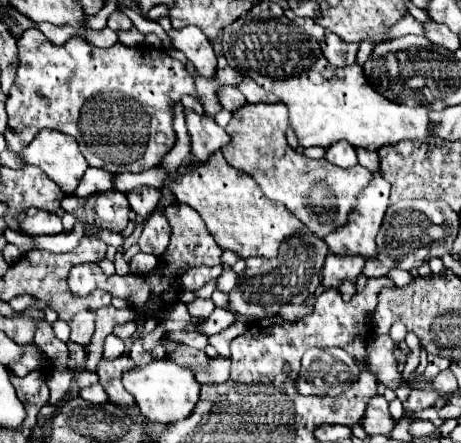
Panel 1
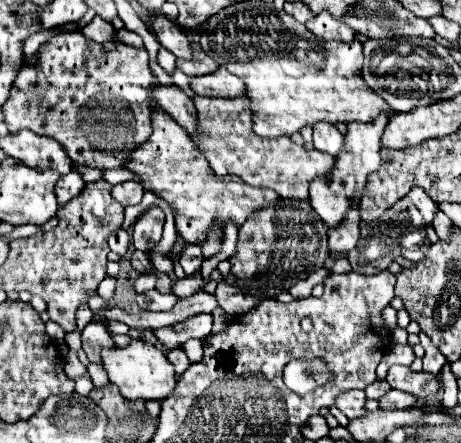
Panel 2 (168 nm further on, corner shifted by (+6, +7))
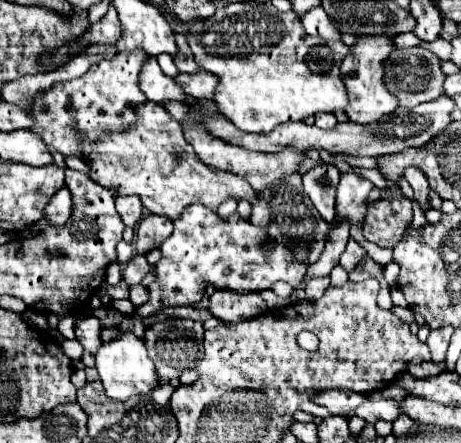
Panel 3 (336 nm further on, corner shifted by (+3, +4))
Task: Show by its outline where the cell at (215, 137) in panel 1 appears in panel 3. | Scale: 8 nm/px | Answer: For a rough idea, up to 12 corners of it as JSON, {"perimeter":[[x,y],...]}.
{"perimeter":[[156,57],[140,73],[140,89],[154,103],[186,99],[180,85],[162,73]]}

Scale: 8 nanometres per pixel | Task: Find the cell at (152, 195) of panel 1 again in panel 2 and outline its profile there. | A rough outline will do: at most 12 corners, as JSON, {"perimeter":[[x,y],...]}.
{"perimeter":[[137,182],[113,186],[113,198],[123,206],[135,206],[143,198]]}

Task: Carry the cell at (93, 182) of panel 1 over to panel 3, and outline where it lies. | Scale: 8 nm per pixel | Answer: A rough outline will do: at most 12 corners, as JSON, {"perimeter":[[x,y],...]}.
{"perimeter":[[64,187],[48,203],[46,219],[64,225],[72,215],[72,193]]}

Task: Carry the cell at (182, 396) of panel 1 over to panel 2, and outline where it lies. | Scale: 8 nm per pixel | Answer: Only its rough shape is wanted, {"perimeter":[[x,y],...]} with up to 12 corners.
{"perimeter":[[145,340],[103,348],[103,368],[127,400],[165,400],[177,382]]}

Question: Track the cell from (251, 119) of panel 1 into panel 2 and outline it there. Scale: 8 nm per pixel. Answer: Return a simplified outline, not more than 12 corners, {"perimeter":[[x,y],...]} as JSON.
{"perimeter":[[195,96],[191,142],[217,176],[285,200],[335,156],[257,136],[245,98]]}

